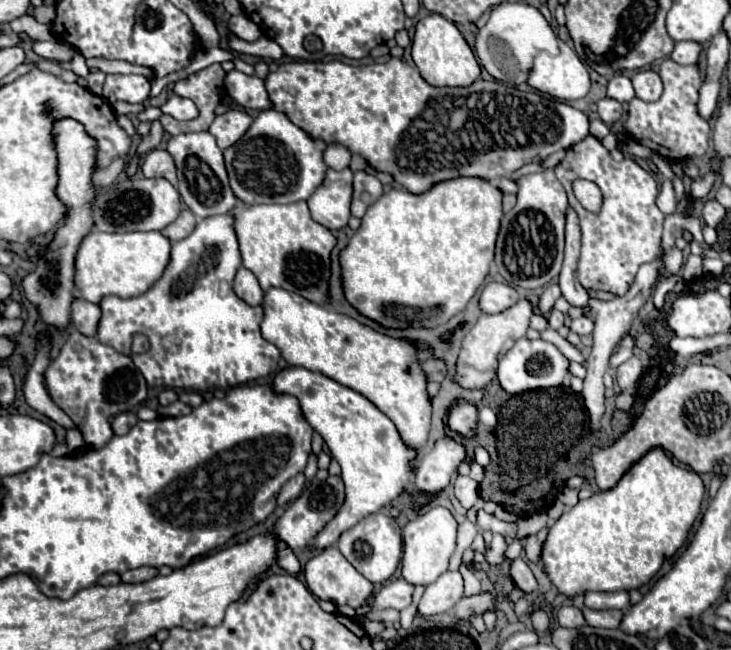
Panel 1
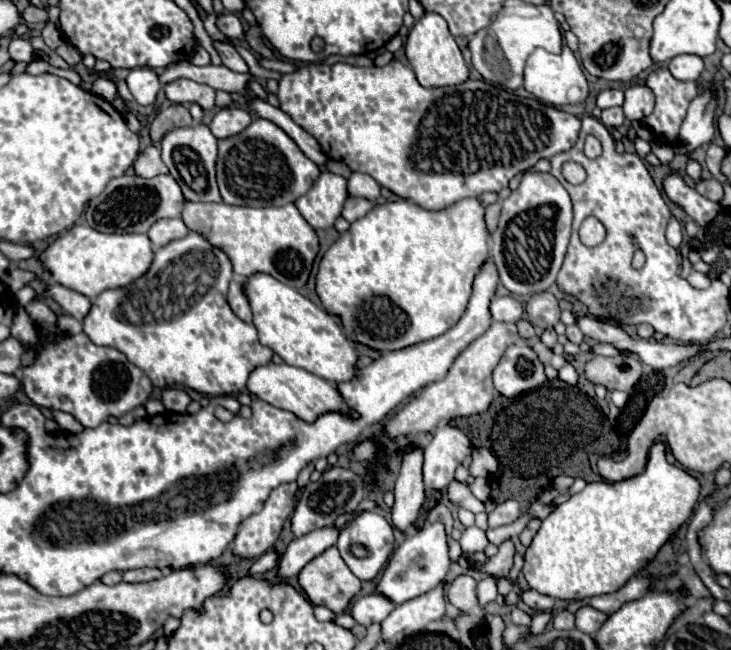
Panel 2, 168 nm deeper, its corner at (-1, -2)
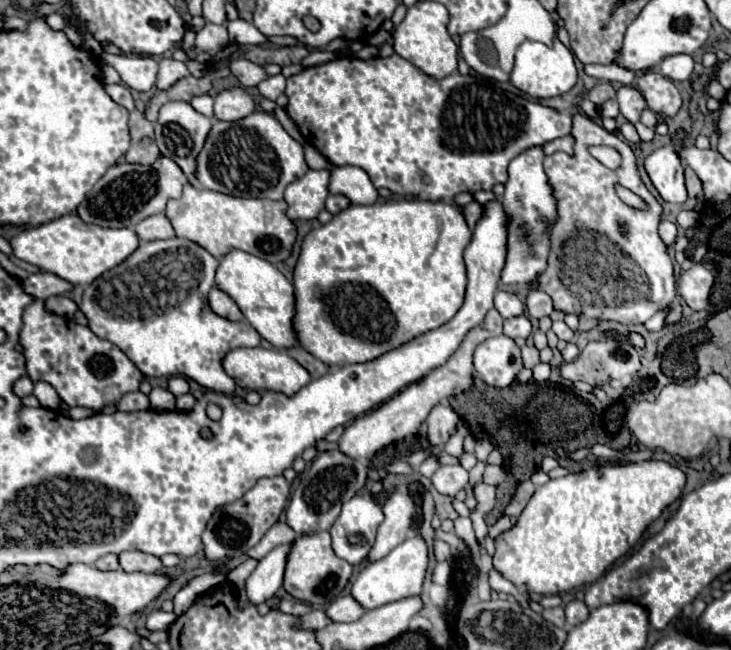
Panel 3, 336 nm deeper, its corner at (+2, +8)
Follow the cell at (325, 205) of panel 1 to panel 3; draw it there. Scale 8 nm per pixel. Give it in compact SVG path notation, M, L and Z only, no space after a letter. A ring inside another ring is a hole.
M308 170L302 178L286 188L284 200L288 202L288 216L292 220L314 220L328 198L328 170Z

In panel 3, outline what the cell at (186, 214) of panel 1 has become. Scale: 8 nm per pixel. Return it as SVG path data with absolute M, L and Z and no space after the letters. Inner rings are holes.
M156 214L152 218L146 218L144 222L136 224L134 230L140 236L140 240L166 240L174 236L172 224L168 222L166 214Z

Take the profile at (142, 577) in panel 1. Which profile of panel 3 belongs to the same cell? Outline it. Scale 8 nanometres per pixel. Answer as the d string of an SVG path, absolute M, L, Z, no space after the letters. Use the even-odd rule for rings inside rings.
M122 552L120 554L120 566L126 572L160 572L162 562L156 556L144 554L144 552Z

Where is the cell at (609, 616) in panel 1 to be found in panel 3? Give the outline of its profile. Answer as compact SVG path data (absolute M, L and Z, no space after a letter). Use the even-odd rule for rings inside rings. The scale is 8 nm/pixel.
M572 600L572 602L568 602L566 604L566 624L572 628L572 626L578 626L580 622L584 622L584 620L588 620L588 614L590 614L590 610L588 610L588 606L582 602L582 600Z

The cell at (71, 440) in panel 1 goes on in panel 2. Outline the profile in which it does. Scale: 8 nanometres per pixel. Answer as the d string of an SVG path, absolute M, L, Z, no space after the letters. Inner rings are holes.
M53 410L53 418L55 418L55 422L57 422L63 430L67 430L67 432L71 432L71 434L79 434L79 432L83 430L83 426L75 420L75 416L71 416L71 414L67 414L67 412Z

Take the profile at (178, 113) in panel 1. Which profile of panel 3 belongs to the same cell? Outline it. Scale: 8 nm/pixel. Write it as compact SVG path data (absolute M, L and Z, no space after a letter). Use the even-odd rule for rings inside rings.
M202 94L202 96L194 96L190 104L192 104L192 108L194 108L194 110L198 110L200 114L204 114L204 116L212 118L212 104L214 104L212 96L208 96L208 94Z

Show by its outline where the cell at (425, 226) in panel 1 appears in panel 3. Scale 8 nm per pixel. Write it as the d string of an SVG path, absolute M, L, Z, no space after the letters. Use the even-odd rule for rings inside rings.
M392 200L392 202L376 202L370 206L360 206L360 204L350 204L346 210L336 214L328 224L312 230L302 244L298 264L294 268L294 288L296 288L296 316L294 316L294 326L298 332L300 346L314 354L318 360L330 364L330 366L342 366L342 364L356 364L356 362L368 362L374 360L376 356L402 346L404 342L434 330L448 322L462 306L464 302L464 290L466 290L466 268L464 268L464 258L462 252L466 250L468 242L472 238L472 230L466 224L466 218L462 214L462 208L456 206L454 202L438 200L438 202L426 202L426 200Z

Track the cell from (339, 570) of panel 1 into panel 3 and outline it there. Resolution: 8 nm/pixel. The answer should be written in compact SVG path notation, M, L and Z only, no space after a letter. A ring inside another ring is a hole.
M330 532L300 536L292 542L292 550L288 554L288 564L286 564L286 574L284 574L284 588L294 598L308 602L316 608L318 606L324 608L328 606L328 602L336 600L342 594L350 576L352 576L352 566L344 562L342 558L338 558L336 552L332 550Z

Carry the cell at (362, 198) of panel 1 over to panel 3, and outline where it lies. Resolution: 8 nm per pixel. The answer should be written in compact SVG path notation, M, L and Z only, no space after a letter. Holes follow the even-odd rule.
M332 194L328 200L326 200L326 210L332 212L332 214L338 214L342 210L346 210L350 206L350 200L346 196L340 196L340 194Z

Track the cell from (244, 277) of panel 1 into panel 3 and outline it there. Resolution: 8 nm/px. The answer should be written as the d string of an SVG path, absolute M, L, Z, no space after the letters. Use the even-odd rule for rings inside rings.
M214 286L210 290L210 296L208 296L208 302L210 302L210 308L218 314L218 316L224 316L228 320L244 320L244 314L242 310L236 306L236 302L232 302L232 298L228 294L224 294L224 290L220 290L218 286Z

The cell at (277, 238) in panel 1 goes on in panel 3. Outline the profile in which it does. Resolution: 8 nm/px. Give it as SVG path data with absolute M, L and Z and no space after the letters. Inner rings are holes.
M186 184L182 196L168 202L166 216L170 218L176 236L200 244L218 260L232 250L244 250L270 264L280 264L290 258L296 242L296 224L286 216L286 210L288 206L284 200L236 198Z

